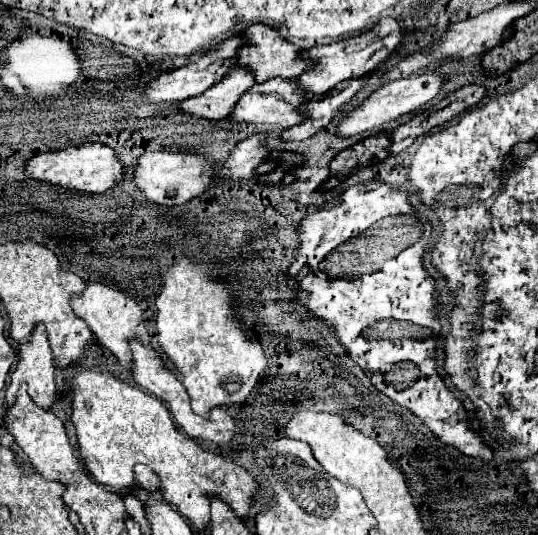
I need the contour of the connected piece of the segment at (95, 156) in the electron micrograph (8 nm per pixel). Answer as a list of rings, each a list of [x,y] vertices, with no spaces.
[[[82,144],[82,146],[70,146],[66,150],[54,150],[36,154],[26,162],[24,168],[30,176],[30,180],[48,182],[66,190],[80,190],[80,192],[106,192],[114,188],[116,184],[122,184],[122,164],[116,156],[116,152],[110,146],[104,144]]]

